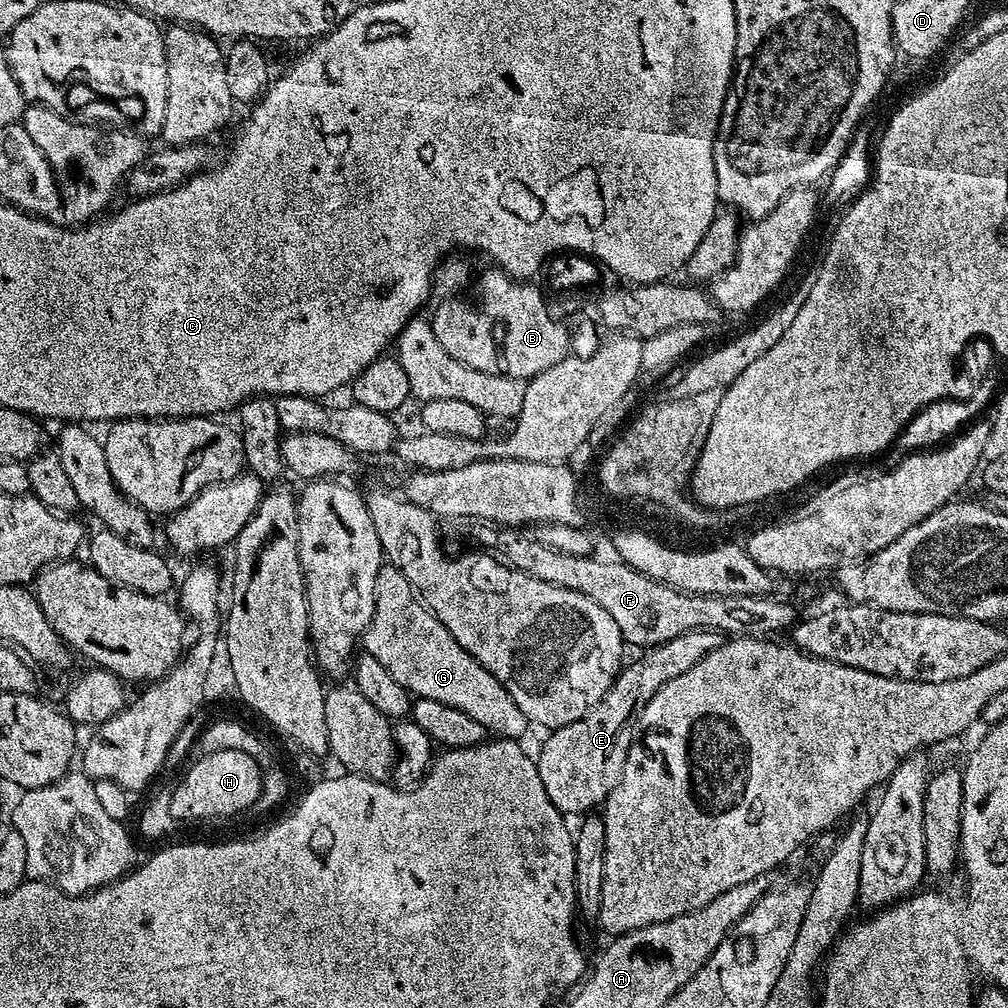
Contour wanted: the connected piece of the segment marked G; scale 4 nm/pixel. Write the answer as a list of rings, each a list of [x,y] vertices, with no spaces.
[[[395,570],[381,571],[376,577],[374,614],[363,634],[362,648],[413,697],[461,712],[493,737],[520,738],[526,729],[524,715],[512,705],[500,683],[451,640]]]

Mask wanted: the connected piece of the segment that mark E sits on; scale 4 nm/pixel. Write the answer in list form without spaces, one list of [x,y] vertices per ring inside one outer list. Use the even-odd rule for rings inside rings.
[[[704,629],[683,632],[678,638],[670,638],[670,642],[662,642],[640,660],[627,663],[617,673],[610,690],[586,716],[578,722],[555,728],[547,735],[549,737],[536,754],[536,769],[548,801],[558,813],[580,816],[593,811],[594,806],[603,805],[621,776],[633,730],[646,703],[666,686],[666,682],[674,682],[678,674],[686,674],[690,666],[698,666],[698,662],[718,650],[721,643],[721,633]]]

